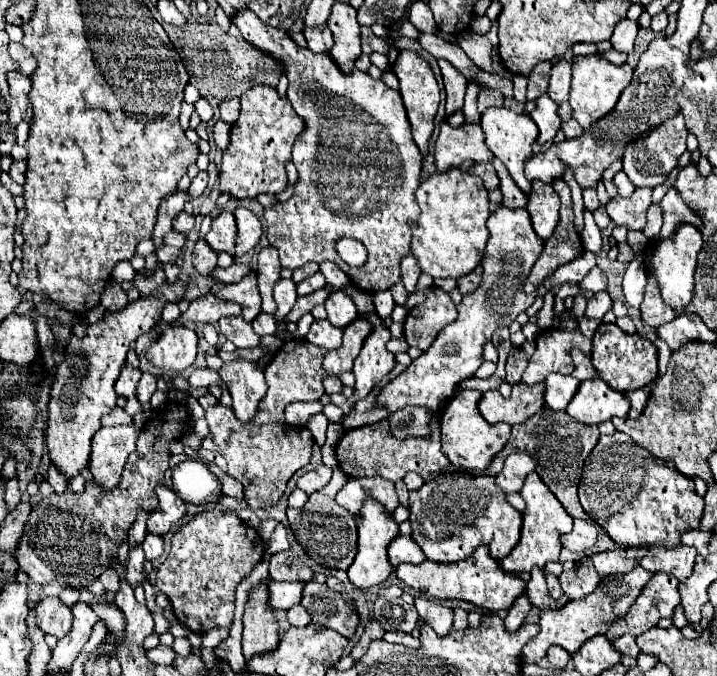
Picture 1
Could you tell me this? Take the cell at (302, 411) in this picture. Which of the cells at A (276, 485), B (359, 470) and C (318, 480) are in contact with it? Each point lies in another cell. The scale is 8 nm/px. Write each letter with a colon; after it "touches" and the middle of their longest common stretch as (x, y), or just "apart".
A: touches (294, 425)
B: apart
C: apart

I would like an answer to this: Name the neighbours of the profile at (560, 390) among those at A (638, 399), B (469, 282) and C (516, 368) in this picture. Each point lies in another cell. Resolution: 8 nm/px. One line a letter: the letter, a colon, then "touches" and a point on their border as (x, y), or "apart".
A: apart
B: apart
C: apart

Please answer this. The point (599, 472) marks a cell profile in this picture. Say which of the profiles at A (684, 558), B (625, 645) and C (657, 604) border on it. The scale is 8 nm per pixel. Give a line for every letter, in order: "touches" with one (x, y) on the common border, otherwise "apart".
A: touches (663, 546)
B: apart
C: apart

